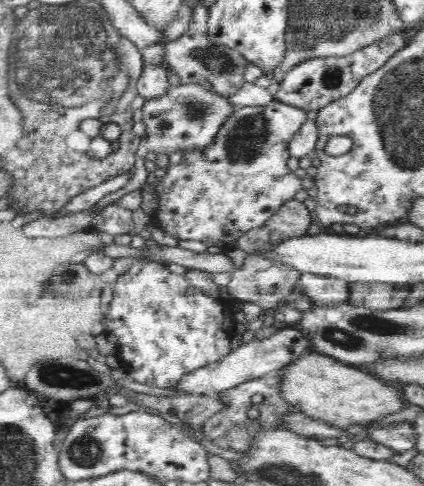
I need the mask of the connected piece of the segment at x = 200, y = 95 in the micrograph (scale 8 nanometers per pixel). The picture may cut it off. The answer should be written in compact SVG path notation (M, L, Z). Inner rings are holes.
M184 85L171 86L170 92L163 98L150 100L145 102L142 108L144 116L142 121L146 123L146 134L142 136L142 144L138 148L138 156L136 156L136 164L134 164L134 175L128 180L127 184L108 194L105 194L92 208L97 215L104 207L115 203L118 199L127 193L141 189L141 185L146 181L147 170L144 165L145 157L152 152L156 155L160 153L176 152L178 148L184 150L190 145L205 145L211 141L216 134L219 126L224 119L231 114L230 107L226 103L226 99L215 97L201 86Z

